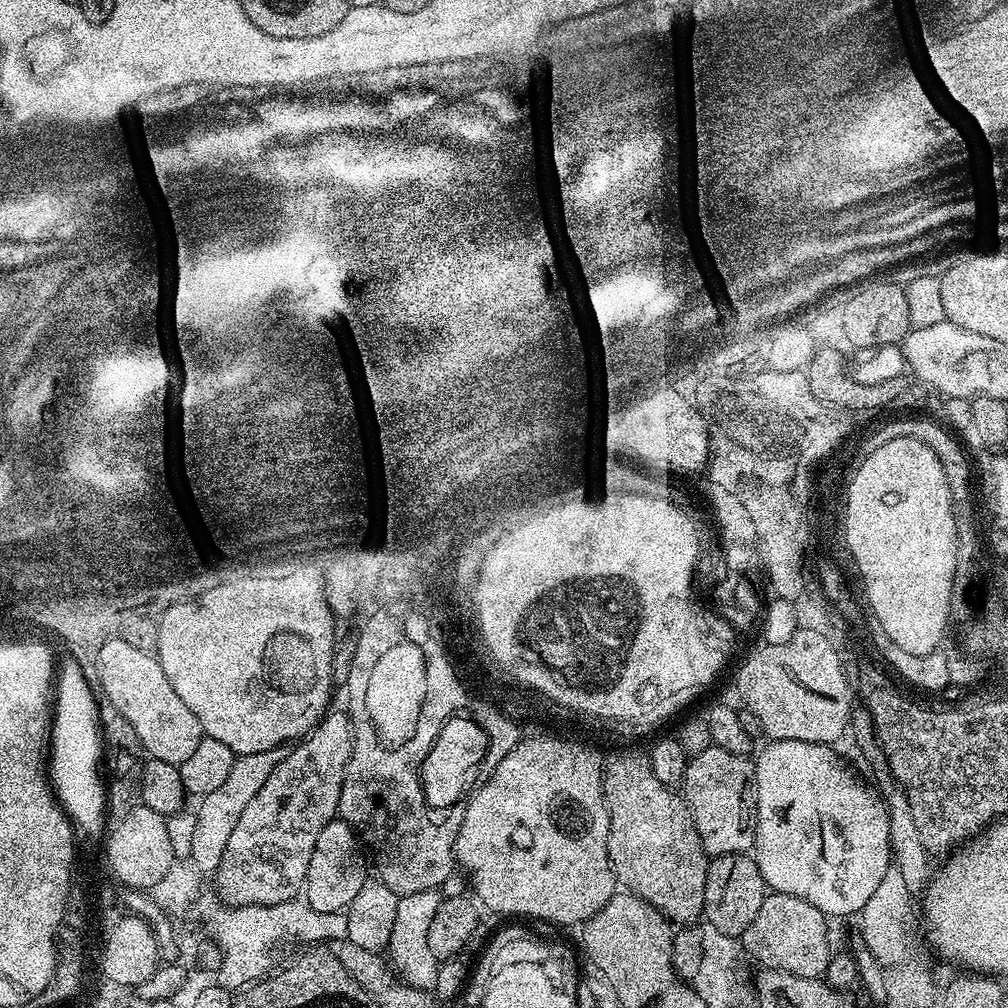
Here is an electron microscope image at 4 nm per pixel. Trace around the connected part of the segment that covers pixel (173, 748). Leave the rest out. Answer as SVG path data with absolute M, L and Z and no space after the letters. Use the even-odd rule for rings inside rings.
M111 638L102 646L94 665L100 679L100 688L111 707L120 711L134 726L140 739L141 749L151 759L181 766L205 737L204 727L196 715L178 698L162 670L159 659L153 653L138 650L130 642Z

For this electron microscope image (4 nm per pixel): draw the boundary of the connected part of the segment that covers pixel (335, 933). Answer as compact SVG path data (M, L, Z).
M293 898L277 904L237 904L229 906L223 902L215 902L204 912L204 920L208 923L211 943L220 948L220 966L215 973L215 983L221 988L239 990L256 980L262 980L273 971L272 959L276 951L293 936L305 944L330 944L348 937L348 918L346 911L324 912L314 910L307 901Z

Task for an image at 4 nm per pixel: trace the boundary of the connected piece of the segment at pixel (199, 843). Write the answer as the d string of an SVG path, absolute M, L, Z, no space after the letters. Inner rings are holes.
M280 745L254 754L237 755L228 777L220 787L199 799L198 810L195 809L194 812L196 820L190 854L191 863L198 872L215 873L221 864L222 854L225 853L231 831L234 830L238 818L242 816L243 810L246 810L247 803L258 794L267 778L270 778L270 774L277 769L278 764L286 760L289 751L287 745Z

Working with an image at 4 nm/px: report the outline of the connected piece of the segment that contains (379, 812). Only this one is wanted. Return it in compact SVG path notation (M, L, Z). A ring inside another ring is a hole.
M364 703L362 710L362 726L352 724L354 743L340 795L339 819L358 833L370 852L372 847L376 864L380 867L379 879L399 897L439 889L440 884L453 878L452 868L457 867L456 839L464 812L458 808L420 808L418 812L406 810L406 804L398 804L390 762L390 740L384 738L371 708Z

